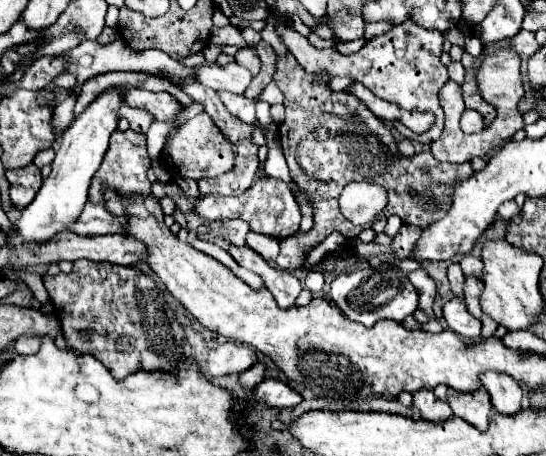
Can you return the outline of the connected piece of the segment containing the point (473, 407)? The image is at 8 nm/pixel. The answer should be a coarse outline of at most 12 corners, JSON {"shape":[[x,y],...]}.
{"shape":[[449,388],[455,416],[485,432],[491,402],[485,388],[473,394]]}

